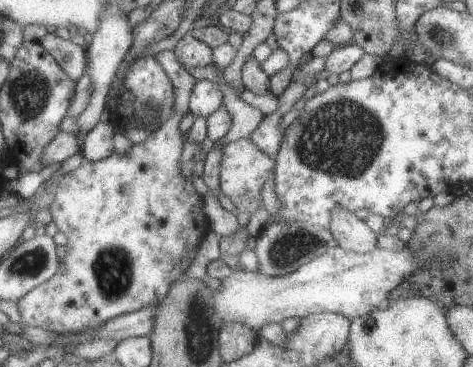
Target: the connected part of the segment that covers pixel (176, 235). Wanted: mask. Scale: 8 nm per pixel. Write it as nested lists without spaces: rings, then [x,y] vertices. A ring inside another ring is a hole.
[[[175,50],[163,51],[157,57],[177,85],[179,109],[130,153],[115,153],[99,162],[84,159],[78,169],[65,176],[57,201],[50,209],[55,222],[69,239],[68,256],[53,279],[20,300],[26,325],[40,326],[56,333],[91,333],[107,321],[167,300],[175,283],[199,257],[199,249],[211,231],[211,223],[205,197],[199,193],[195,181],[185,177],[181,169],[185,143],[188,142],[183,135],[182,122],[189,117],[187,113],[191,113],[191,101],[199,79],[181,65]]]

